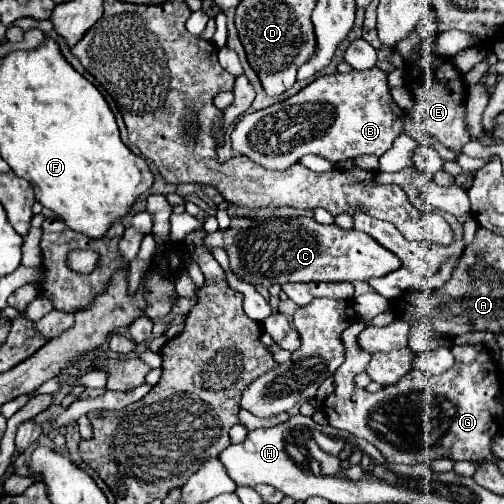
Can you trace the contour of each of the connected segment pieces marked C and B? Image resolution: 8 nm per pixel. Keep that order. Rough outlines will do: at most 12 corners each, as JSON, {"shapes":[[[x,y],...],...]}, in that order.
{"shapes":[[[231,217],[251,285],[367,281],[401,267],[371,235],[313,217]],[[379,67],[243,115],[237,153],[289,169],[381,157],[407,113]]]}

